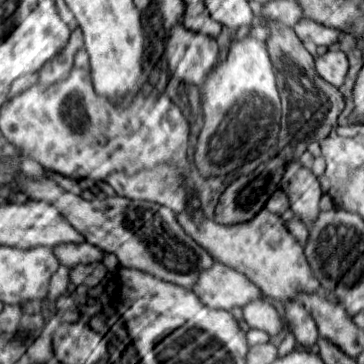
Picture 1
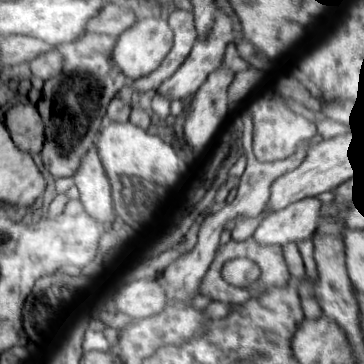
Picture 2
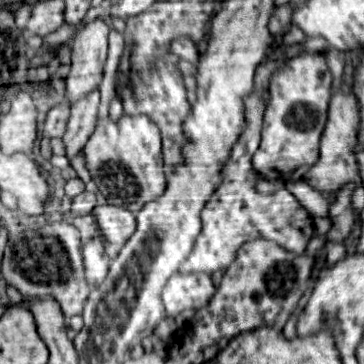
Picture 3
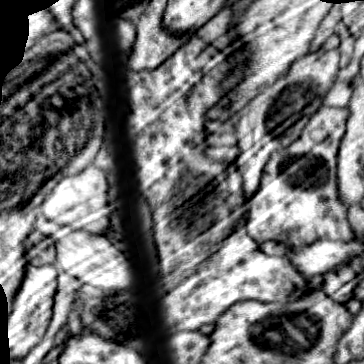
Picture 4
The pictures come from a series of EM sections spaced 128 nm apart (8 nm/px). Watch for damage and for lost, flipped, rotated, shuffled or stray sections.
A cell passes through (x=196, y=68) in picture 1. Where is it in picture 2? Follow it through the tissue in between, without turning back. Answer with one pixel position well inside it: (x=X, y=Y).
(x=181, y=85)

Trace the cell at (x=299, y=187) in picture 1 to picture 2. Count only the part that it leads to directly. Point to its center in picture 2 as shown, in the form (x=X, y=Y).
(x=91, y=179)

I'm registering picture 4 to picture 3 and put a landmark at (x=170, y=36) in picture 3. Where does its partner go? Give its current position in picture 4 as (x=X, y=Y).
(x=172, y=96)

